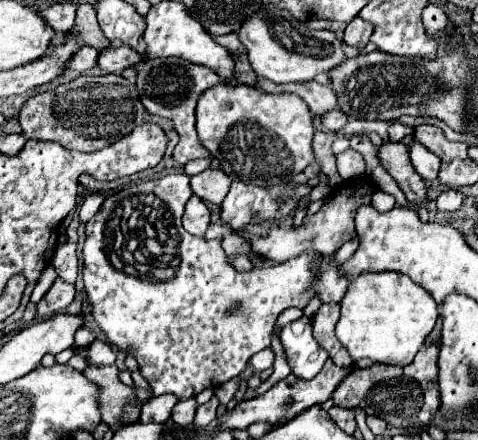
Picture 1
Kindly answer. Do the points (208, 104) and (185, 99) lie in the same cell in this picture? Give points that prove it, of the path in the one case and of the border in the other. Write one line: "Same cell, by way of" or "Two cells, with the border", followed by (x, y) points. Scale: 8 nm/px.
Two cells, with the border (212, 159), (210, 151), (201, 143), (200, 137), (197, 135), (195, 113), (200, 96), (221, 81)

